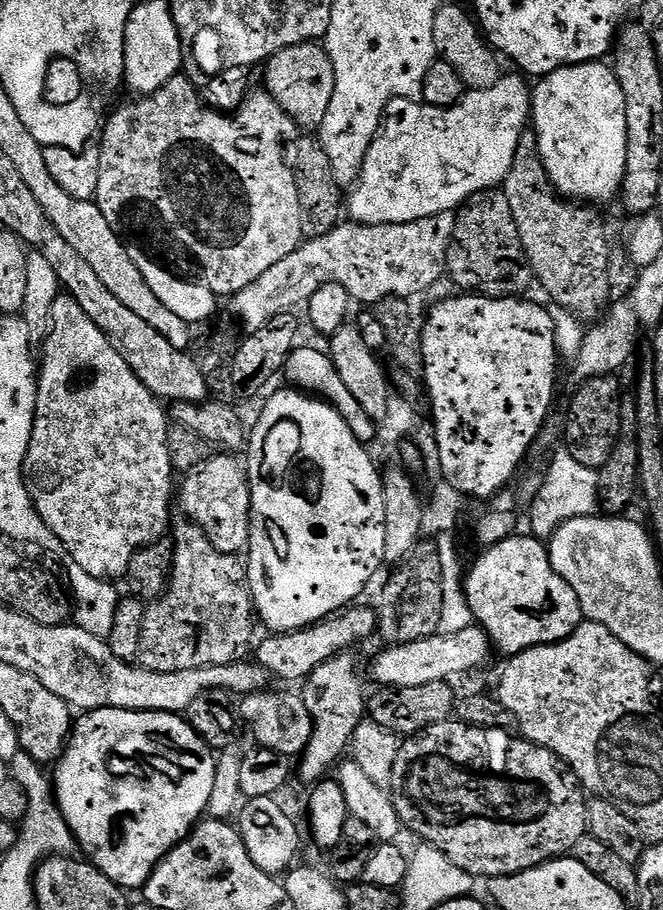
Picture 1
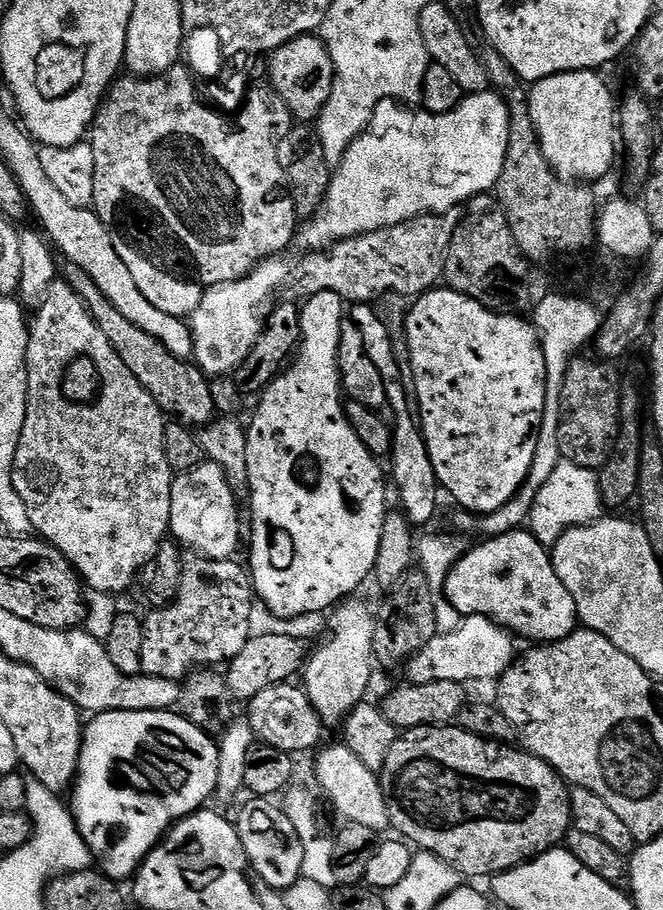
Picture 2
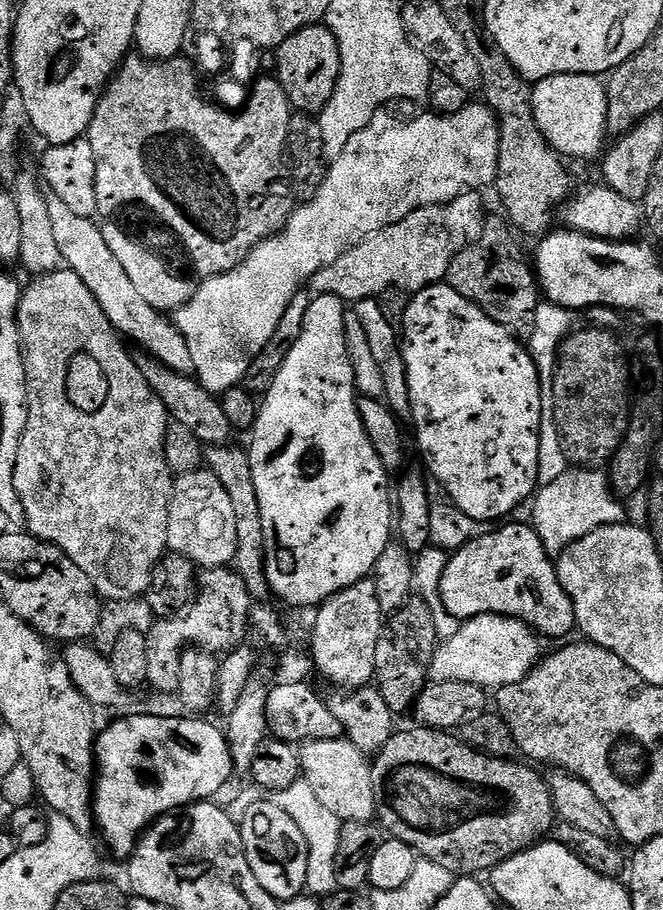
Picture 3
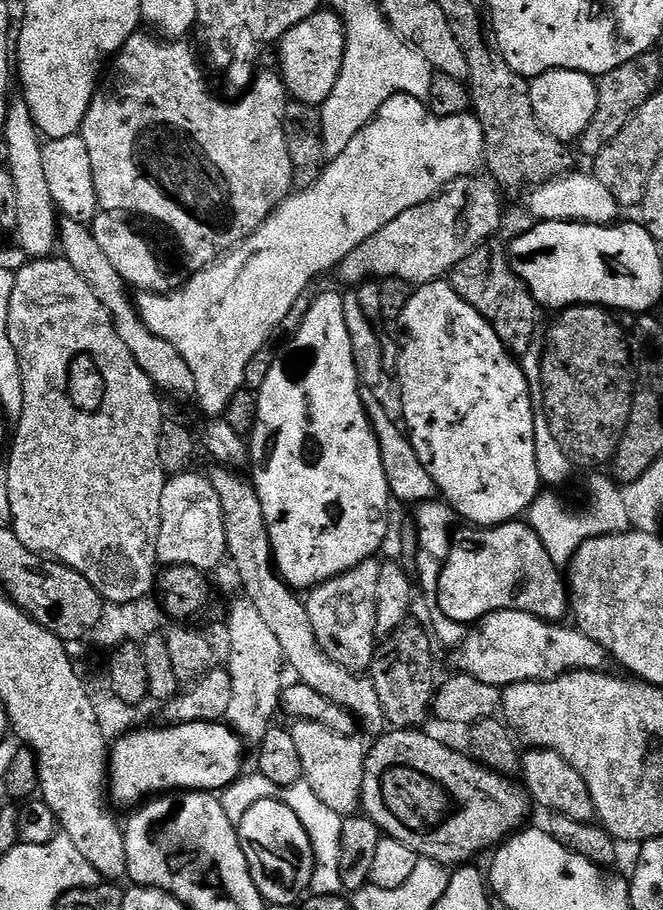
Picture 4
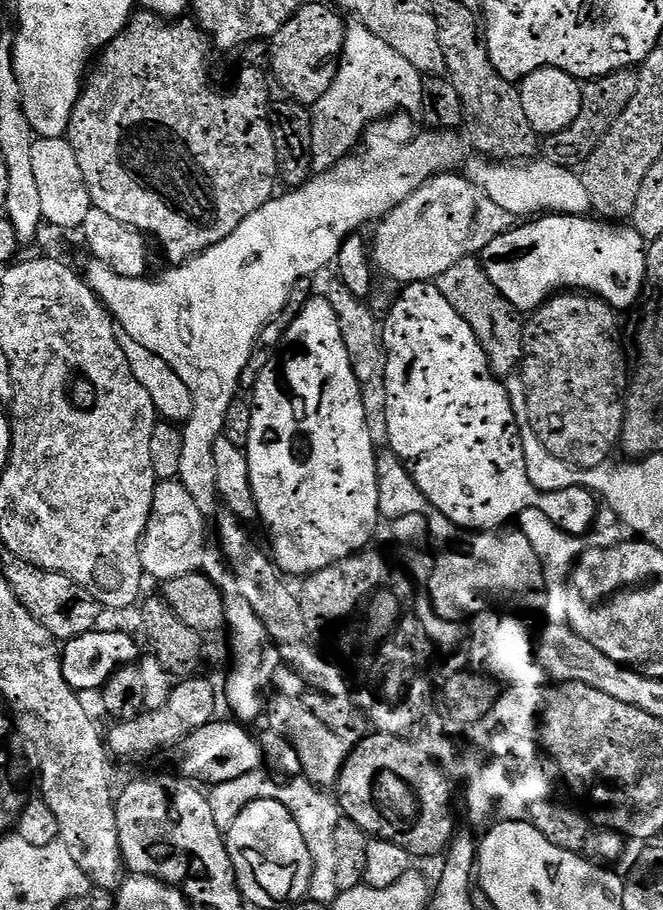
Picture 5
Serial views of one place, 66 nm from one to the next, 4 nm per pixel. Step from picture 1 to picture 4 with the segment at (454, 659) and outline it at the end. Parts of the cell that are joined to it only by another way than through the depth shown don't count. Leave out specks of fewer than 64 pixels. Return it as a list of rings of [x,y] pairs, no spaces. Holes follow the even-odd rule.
[[[518,610],[491,612],[479,621],[478,629],[469,631],[463,643],[455,649],[456,664],[465,676],[505,689],[509,684],[527,680],[553,680],[564,672],[595,672],[609,663],[610,657],[598,642],[575,627],[563,628],[560,622],[539,620],[534,614]]]

